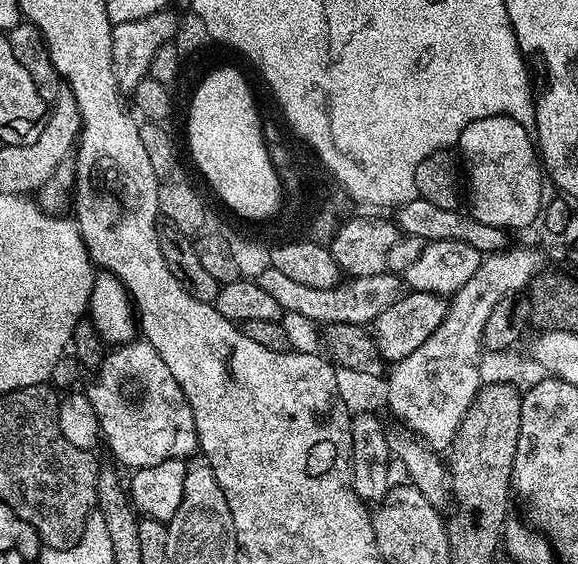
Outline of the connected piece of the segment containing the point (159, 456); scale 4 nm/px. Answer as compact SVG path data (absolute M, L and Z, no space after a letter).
M135 339L122 344L105 354L102 366L93 374L94 382L88 388L88 396L92 407L96 407L96 415L100 419L102 441L110 448L110 453L130 471L144 467L156 467L156 463L165 461L181 461L190 459L193 453L199 452L196 435L196 419L192 419L192 407L188 407L188 399L184 399L184 391L176 379L172 379L172 371L168 371L164 359L144 339Z

